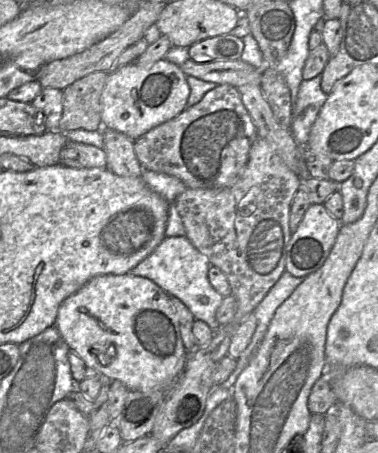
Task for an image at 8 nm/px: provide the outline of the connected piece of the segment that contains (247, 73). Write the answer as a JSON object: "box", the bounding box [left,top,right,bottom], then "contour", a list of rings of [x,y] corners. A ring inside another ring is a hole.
{"box":[179,58,261,88],"contour":[[[189,58],[179,66],[186,76],[214,82],[231,84],[236,88],[245,84],[260,85],[261,72],[241,59],[222,61],[197,61]]]}

